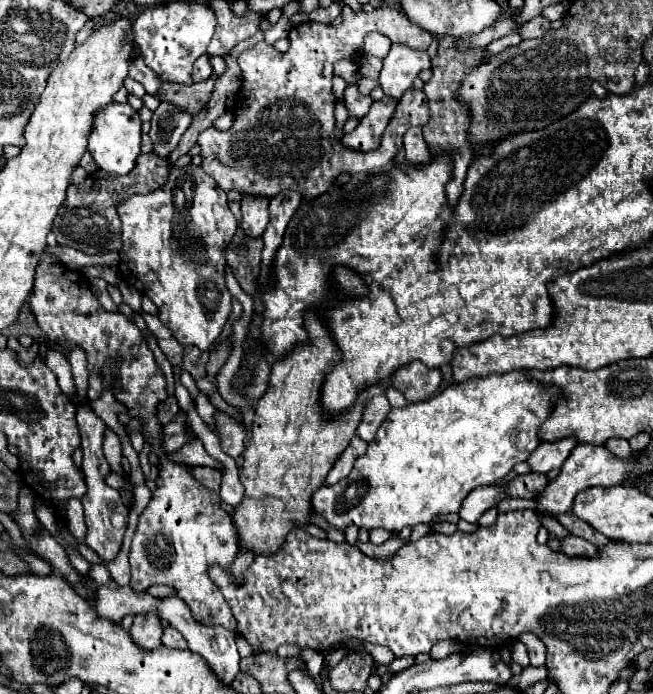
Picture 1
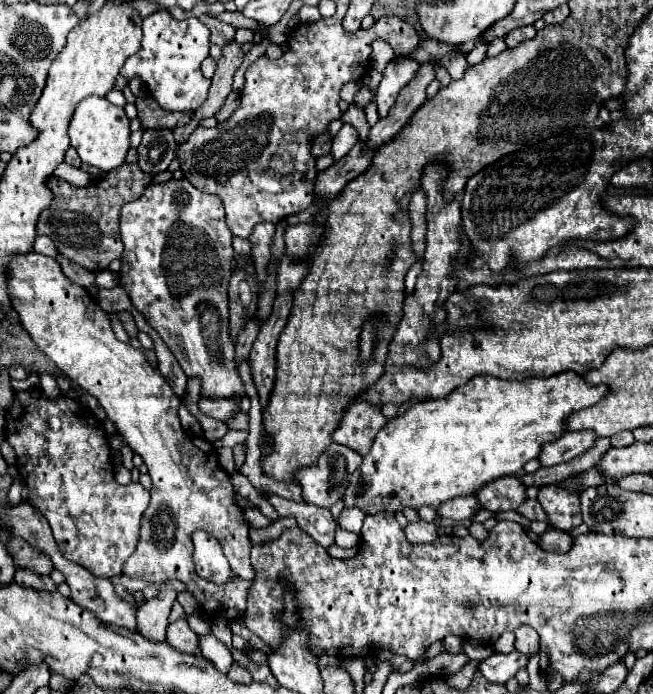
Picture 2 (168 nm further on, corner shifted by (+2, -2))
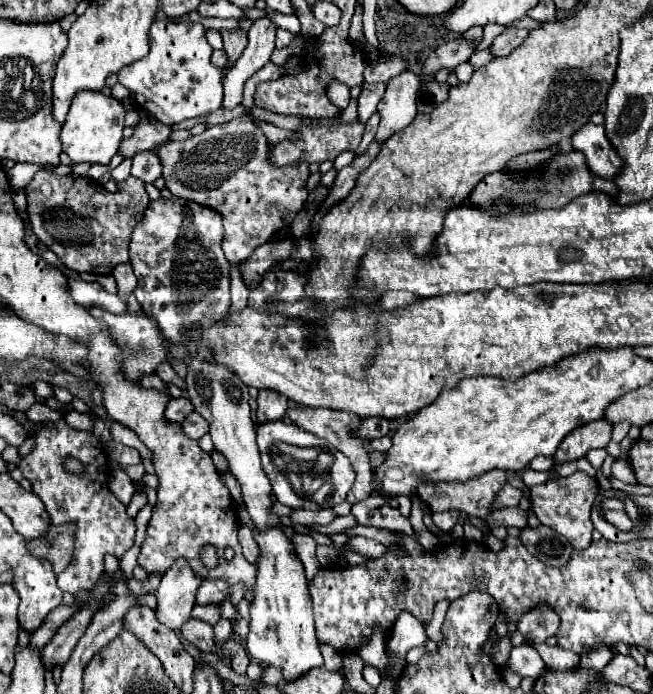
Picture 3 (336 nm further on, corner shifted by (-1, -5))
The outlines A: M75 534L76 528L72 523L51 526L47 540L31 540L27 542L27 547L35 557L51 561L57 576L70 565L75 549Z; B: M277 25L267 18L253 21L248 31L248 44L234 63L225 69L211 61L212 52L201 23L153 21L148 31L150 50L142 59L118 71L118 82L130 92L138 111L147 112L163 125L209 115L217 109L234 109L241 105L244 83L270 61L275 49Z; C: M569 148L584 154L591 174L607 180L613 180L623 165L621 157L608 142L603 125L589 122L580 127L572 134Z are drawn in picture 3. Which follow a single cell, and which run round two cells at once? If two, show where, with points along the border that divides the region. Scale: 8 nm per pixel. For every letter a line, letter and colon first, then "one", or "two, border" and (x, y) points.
A: one
B: two, border (224, 69), (221, 77), (221, 107)
C: one

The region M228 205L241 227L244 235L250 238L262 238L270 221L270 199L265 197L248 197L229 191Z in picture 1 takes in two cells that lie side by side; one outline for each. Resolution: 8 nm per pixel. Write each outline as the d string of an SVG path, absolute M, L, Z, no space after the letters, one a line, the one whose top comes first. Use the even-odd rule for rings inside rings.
M229 191L227 197L229 209L231 209L231 212L234 214L237 225L242 226L241 201L243 195L236 193L236 191Z
M243 196L241 201L242 226L244 235L262 238L270 221L270 199Z

